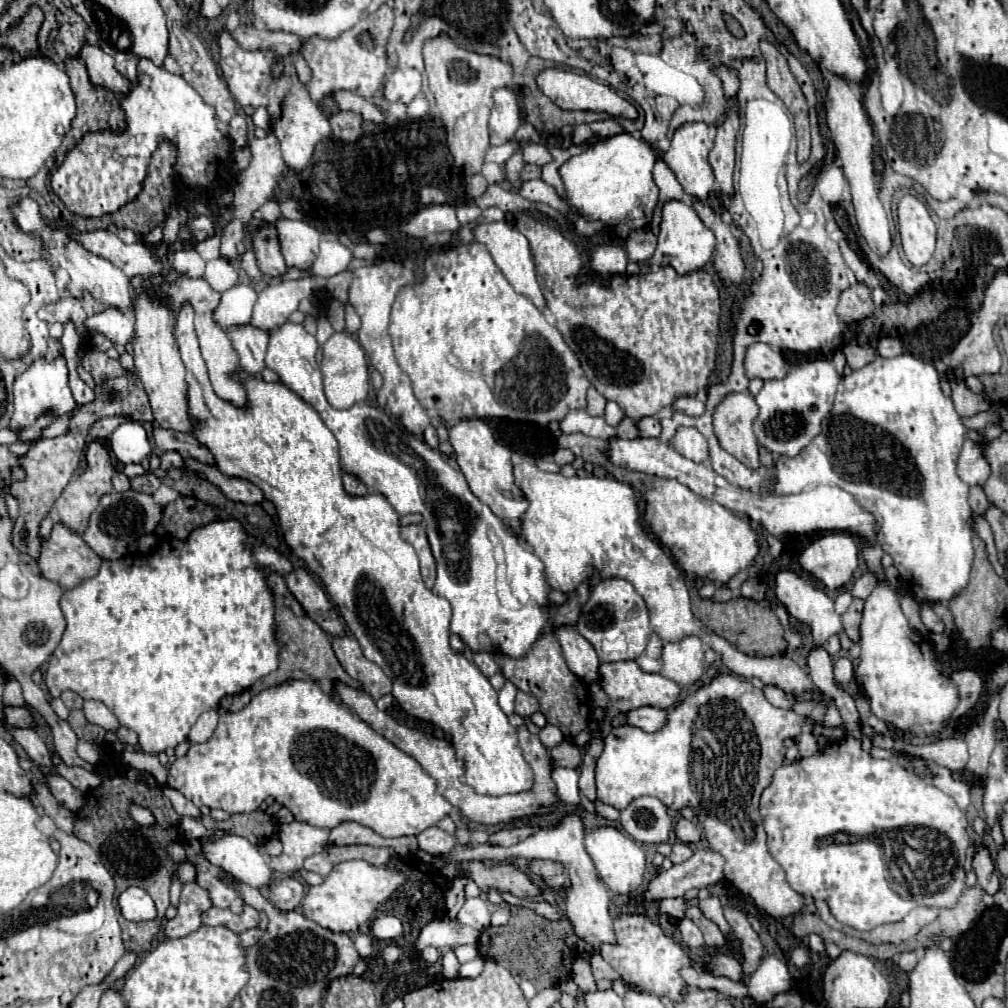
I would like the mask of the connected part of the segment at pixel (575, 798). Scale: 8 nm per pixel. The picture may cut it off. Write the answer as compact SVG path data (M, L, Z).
M556 767L552 771L552 779L558 787L558 795L564 803L576 805L580 801L580 793L578 793L578 777L580 773L576 769L564 769L564 767Z

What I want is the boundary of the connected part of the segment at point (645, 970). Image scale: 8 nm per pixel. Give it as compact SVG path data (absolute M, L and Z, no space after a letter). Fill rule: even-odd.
M624 915L614 921L616 925L616 945L604 945L602 947L602 959L606 959L624 981L640 983L646 993L652 993L656 997L668 995L672 1001L680 999L680 987L684 987L684 981L680 977L680 967L690 965L688 955L684 949L672 939L666 937L662 927L654 921L646 919L644 915Z

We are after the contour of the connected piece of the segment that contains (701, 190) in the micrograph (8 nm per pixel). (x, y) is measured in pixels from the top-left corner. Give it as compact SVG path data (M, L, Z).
M686 123L676 129L670 149L664 153L664 163L672 169L678 183L684 187L686 195L694 199L706 199L714 187L712 167L708 163L708 153L714 147L714 127L706 123Z

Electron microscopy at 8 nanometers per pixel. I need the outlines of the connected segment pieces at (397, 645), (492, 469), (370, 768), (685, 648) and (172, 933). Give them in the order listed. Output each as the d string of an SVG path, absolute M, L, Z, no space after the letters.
M190 305L180 309L174 335L186 365L190 411L196 415L196 419L200 419L200 427L194 431L196 439L200 439L200 443L204 443L212 455L216 455L216 467L222 473L256 483L264 497L274 503L286 543L310 567L310 571L314 571L324 581L330 599L336 603L352 635L358 639L364 657L374 661L392 679L392 695L400 707L406 713L438 725L450 735L456 747L456 757L466 765L462 781L468 783L476 793L506 795L528 791L532 787L532 771L518 747L516 729L508 723L508 717L498 707L498 693L490 681L462 653L450 649L450 603L426 589L420 577L418 555L414 547L400 539L400 515L394 511L394 507L380 493L370 493L368 497L350 497L344 491L338 443L332 431L306 401L302 401L282 383L266 383L262 377L250 377L244 371L238 371L238 377L248 389L248 405L238 409L220 399L210 385L208 371L198 349L194 311Z
M464 419L458 425L450 429L450 443L454 447L458 465L472 489L472 493L492 507L492 513L504 521L504 525L512 531L518 531L522 525L522 515L528 509L528 501L524 499L522 491L514 483L512 473L512 459L510 449L501 445L500 441L493 435L492 428L482 419Z
M286 681L278 687L266 689L258 695L252 697L252 701L238 713L222 713L218 727L214 731L214 735L206 741L206 743L192 743L192 747L188 749L186 757L176 759L170 767L168 767L168 787L180 791L186 799L194 801L198 807L206 805L210 809L222 809L226 813L250 813L256 811L262 801L266 801L266 797L274 797L280 805L288 807L296 821L304 821L304 823L316 823L316 827L328 827L334 829L336 825L344 823L344 821L356 821L360 825L366 825L370 829L374 829L378 835L382 837L402 837L402 835L418 835L420 831L428 829L430 825L436 825L440 819L444 819L446 815L452 813L452 805L436 791L436 781L404 751L400 751L396 745L392 745L390 741L386 741L380 733L376 733L370 725L366 725L358 715L354 717L354 713L348 707L342 707L340 703L336 703L330 695L324 695L320 691L320 687L312 681Z
M686 637L678 643L664 643L660 675L678 685L692 685L704 671L704 643L698 637Z
M186 883L180 895L180 905L178 905L178 913L174 919L168 919L164 923L164 935L170 939L176 937L184 937L192 931L196 931L202 923L200 923L200 913L206 911L208 907L212 907L208 893L196 885L196 883Z

